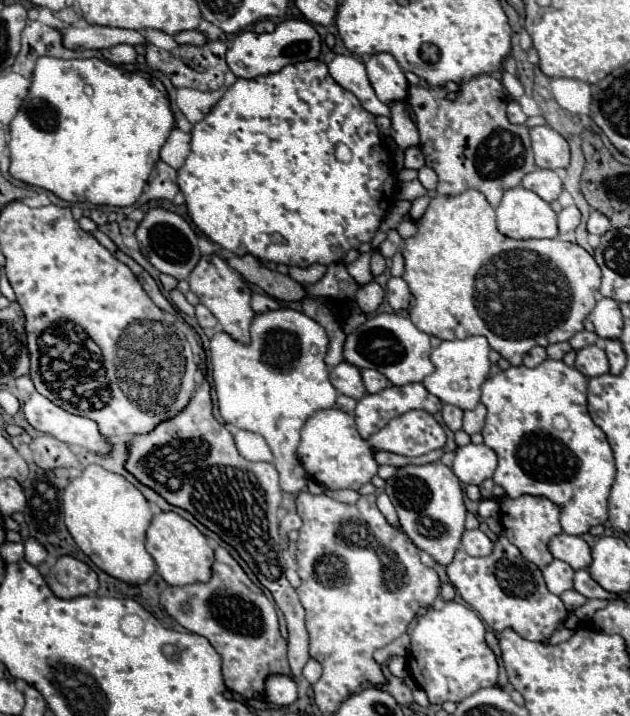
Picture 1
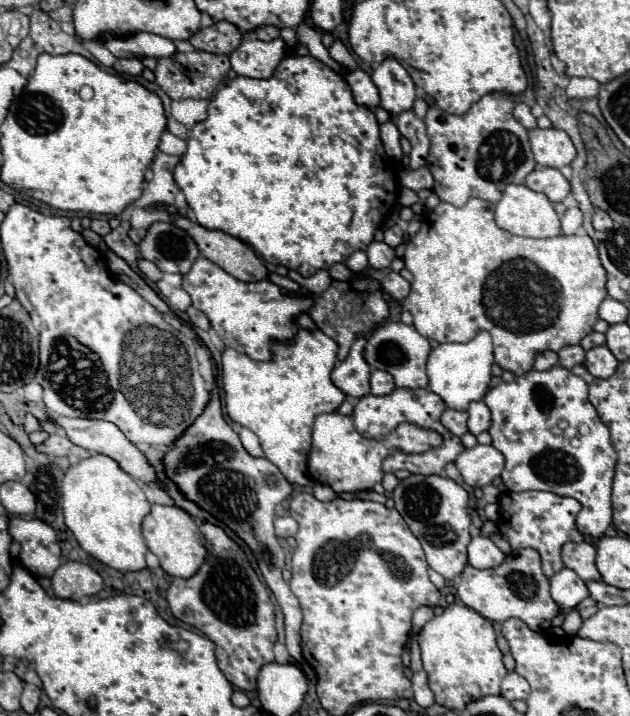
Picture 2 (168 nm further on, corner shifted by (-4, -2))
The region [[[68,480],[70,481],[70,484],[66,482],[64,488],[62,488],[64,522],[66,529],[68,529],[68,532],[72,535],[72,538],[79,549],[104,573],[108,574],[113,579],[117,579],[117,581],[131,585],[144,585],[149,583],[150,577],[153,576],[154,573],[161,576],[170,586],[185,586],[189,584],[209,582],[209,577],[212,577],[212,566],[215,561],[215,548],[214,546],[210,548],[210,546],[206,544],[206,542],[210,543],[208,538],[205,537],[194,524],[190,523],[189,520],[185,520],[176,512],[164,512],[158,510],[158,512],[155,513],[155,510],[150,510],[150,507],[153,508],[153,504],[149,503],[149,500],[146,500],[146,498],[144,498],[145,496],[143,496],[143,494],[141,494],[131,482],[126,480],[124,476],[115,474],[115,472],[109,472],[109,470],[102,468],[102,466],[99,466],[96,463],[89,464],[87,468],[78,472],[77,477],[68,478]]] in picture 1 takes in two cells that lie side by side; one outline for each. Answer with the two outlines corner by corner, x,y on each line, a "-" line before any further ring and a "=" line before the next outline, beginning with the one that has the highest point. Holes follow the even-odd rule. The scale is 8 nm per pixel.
96,463
89,464
87,468
78,472
77,477
68,480
70,484
66,482
62,488
64,522
79,549
96,567
117,581
131,585
149,583
150,577
157,573
154,559
148,554
145,545
146,532
155,513
155,510
150,510
153,504
149,503
149,500
146,500
124,476
109,472
=
160,511
154,513
153,520
150,523
146,532
146,550
154,559
156,564
157,574
165,580
170,586
185,586
196,583
209,582
209,577
212,577
212,566
215,561
215,548
208,546
206,542
210,543
200,530
185,520
178,513
172,511

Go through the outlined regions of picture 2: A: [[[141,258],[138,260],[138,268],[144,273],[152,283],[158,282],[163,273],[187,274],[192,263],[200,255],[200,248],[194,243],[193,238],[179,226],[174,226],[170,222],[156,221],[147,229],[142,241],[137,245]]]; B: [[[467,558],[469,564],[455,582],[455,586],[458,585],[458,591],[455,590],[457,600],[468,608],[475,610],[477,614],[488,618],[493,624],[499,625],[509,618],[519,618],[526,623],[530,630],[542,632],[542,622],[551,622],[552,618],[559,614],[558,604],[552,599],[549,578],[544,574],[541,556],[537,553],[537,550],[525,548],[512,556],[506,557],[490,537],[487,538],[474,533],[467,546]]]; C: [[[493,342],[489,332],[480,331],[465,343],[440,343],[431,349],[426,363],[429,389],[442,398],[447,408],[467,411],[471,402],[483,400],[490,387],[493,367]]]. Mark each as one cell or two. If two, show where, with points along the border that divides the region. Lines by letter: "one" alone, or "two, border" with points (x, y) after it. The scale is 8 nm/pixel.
A: two, border (141, 258), (144, 257), (151, 261), (162, 273)
B: two, border (507, 557), (497, 566), (485, 569), (473, 567), (469, 562)
C: one

